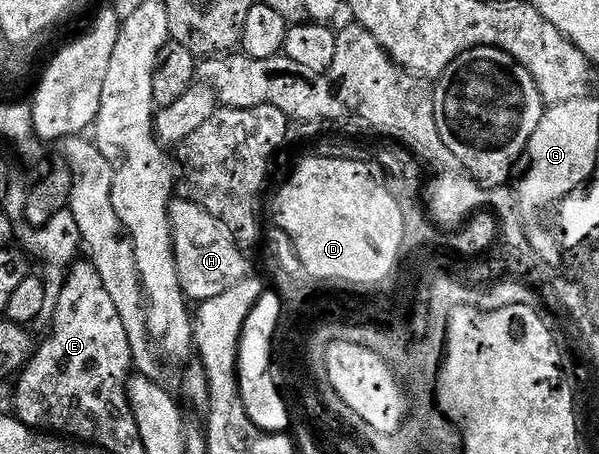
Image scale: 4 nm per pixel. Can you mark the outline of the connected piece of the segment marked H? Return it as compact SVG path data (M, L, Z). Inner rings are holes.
M188 199L174 200L169 209L173 224L173 250L179 267L179 279L190 302L200 303L231 291L240 281L250 276L246 250L238 245L231 231L215 215Z

